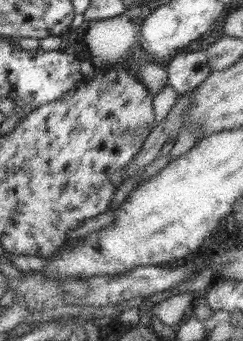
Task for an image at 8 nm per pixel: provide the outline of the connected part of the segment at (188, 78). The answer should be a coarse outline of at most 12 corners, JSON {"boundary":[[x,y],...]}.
{"boundary":[[182,50],[165,64],[179,95],[212,71],[204,51]]}

